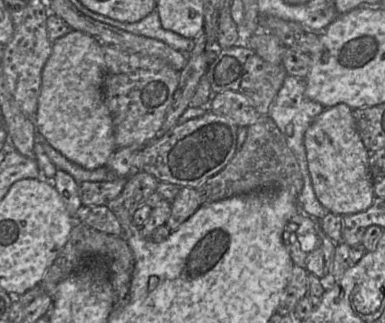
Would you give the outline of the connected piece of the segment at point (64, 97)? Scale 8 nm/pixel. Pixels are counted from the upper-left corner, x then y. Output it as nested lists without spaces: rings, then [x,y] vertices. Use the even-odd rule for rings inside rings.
[[[71,30],[52,45],[51,55],[42,70],[41,88],[36,112],[36,127],[47,142],[68,160],[87,170],[106,166],[117,149],[113,119],[103,95],[105,59],[102,45],[92,36]]]

